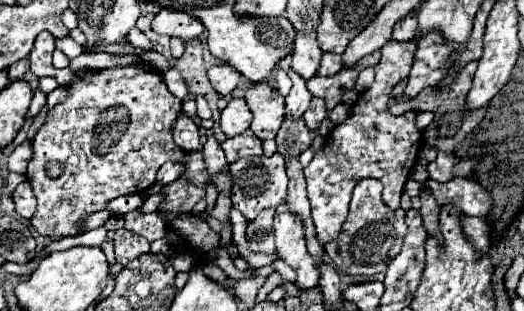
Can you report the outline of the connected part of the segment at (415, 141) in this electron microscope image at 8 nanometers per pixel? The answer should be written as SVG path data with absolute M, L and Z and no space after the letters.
M416 39L388 41L380 49L382 59L374 67L376 79L372 87L362 93L358 103L354 103L354 113L344 123L332 129L332 133L326 137L322 151L318 151L310 161L310 165L304 169L308 199L312 205L312 219L321 245L325 245L339 235L348 215L348 201L352 197L352 189L364 177L374 177L382 181L384 203L390 209L400 207L400 195L404 191L406 179L410 177L418 161L424 135L416 127L418 111L406 111L396 117L388 111L386 103L394 89L394 81L402 81L408 77L414 51L416 51Z

